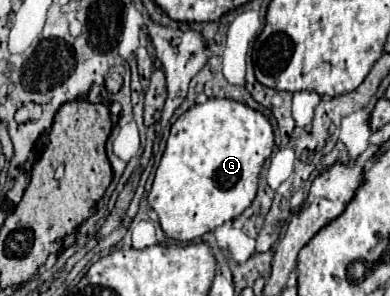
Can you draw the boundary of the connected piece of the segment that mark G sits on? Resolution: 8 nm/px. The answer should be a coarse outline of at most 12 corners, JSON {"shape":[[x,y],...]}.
{"shape":[[208,98],[170,128],[148,194],[180,242],[238,218],[270,120]]}

